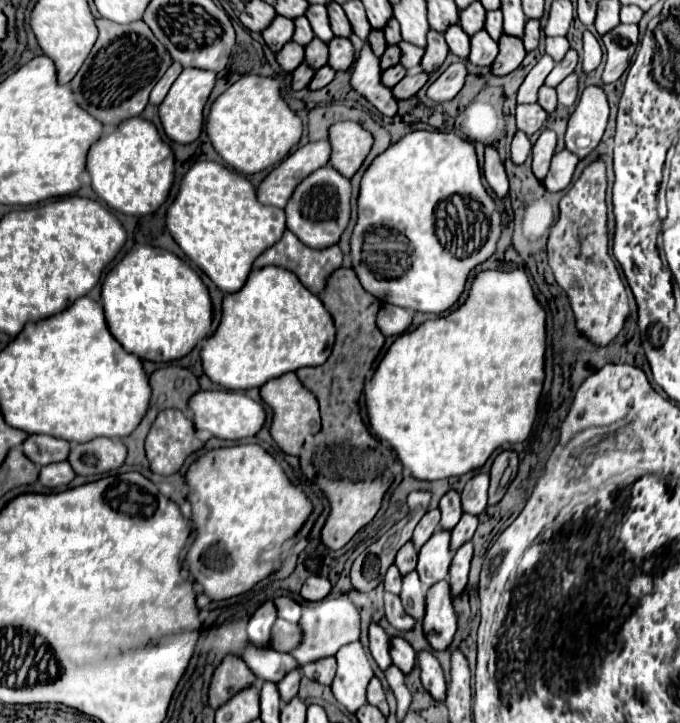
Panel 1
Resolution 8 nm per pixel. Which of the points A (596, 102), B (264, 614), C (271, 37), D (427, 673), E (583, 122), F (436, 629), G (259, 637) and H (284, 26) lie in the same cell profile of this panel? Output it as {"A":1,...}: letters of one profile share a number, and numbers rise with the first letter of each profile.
{"A":1,"B":2,"C":3,"D":4,"E":1,"F":5,"G":2,"H":3}

